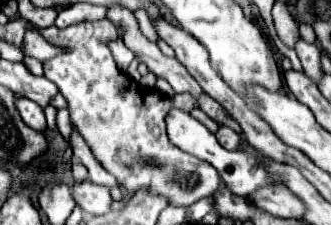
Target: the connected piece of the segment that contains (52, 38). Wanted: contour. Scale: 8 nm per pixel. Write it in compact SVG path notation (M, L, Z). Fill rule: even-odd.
M109 19L87 21L67 29L53 25L43 29L41 35L51 45L71 49L71 53L43 63L45 77L53 81L67 99L75 131L81 133L95 159L117 177L117 183L127 193L149 189L151 193L167 197L169 205L187 207L217 191L221 185L217 169L175 147L165 131L169 109L193 111L199 109L197 101L187 97L187 93L175 93L171 97L161 95L157 89L141 87L127 73L119 71L107 47L109 41L117 39L117 29Z

